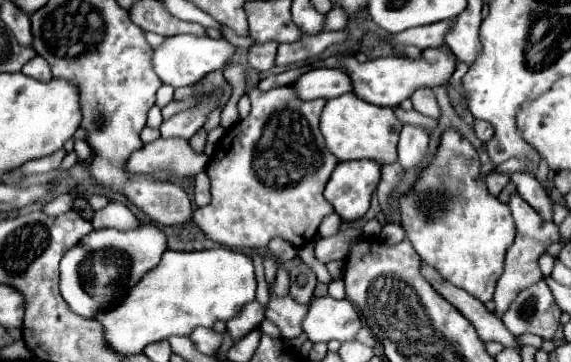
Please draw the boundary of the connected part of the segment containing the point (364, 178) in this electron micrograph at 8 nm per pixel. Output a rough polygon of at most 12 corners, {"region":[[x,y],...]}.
{"region":[[339,162],[325,198],[359,220],[381,178],[377,162]]}

